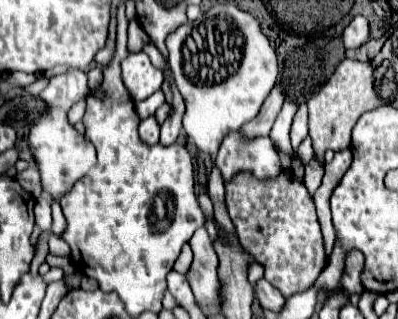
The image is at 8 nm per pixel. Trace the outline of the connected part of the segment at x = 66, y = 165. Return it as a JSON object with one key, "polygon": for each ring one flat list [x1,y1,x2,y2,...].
{"polygon":[[69,70,65,74,57,74,49,80,49,86,39,94,39,98,45,102,45,112,33,122,29,128,29,148,33,154,33,160,37,164,37,170,41,174,41,186,43,192,49,194,53,200,59,200,65,196,77,180,89,174,89,170,95,166,95,148,93,144,75,130,75,126,67,120,69,108,85,98,89,92,87,86,87,74,81,70]]}

